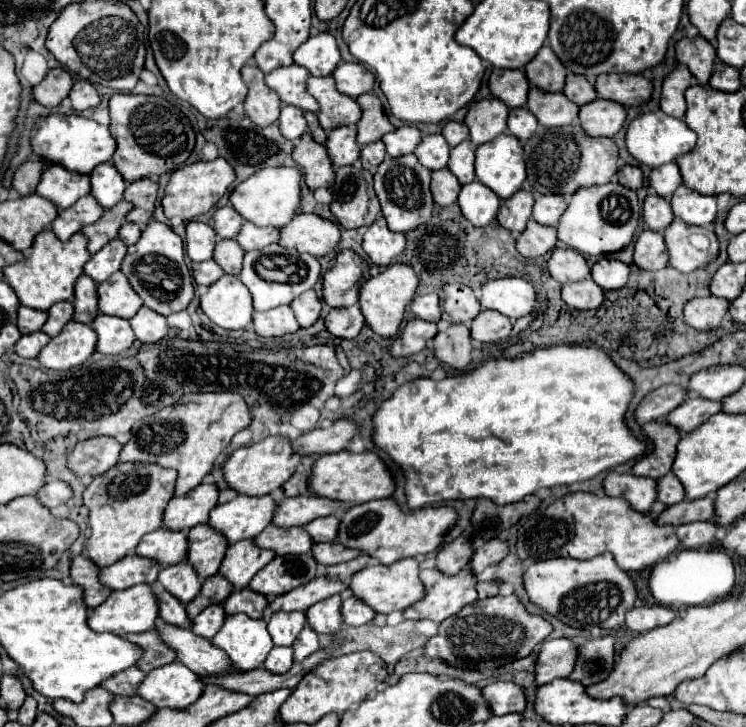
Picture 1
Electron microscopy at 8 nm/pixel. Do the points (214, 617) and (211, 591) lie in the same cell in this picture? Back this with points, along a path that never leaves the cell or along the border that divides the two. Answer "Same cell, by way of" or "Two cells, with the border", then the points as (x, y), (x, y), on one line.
Two cells, with the border (193, 619), (198, 614), (200, 614), (202, 610), (205, 610), (208, 606), (223, 603)

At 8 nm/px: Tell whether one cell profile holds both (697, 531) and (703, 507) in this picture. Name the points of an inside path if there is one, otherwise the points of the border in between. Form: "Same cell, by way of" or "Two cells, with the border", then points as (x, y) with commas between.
Two cells, with the border (675, 527), (681, 526), (682, 524), (689, 524), (692, 522), (699, 521), (708, 521), (713, 519)

